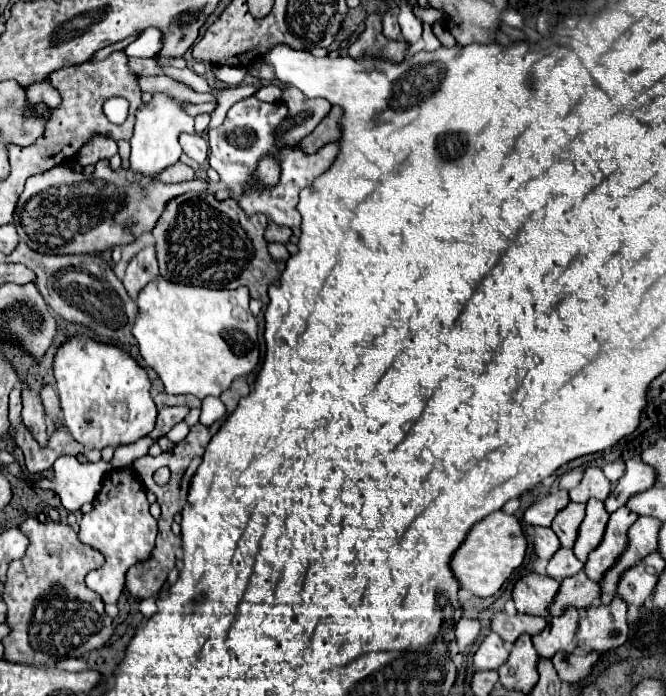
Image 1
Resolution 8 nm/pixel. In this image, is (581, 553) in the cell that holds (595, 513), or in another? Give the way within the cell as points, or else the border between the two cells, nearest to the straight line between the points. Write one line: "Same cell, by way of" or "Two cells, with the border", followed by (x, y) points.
Same cell, by way of (584, 533)

